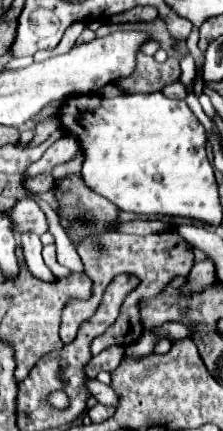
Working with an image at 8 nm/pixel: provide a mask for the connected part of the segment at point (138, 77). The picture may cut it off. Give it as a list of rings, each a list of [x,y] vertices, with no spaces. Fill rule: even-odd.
[[[140,55],[136,71],[126,79],[118,79],[116,83],[128,93],[154,93],[178,81],[178,77],[180,77],[180,63],[176,57],[168,57],[166,63],[158,63],[154,57]]]

